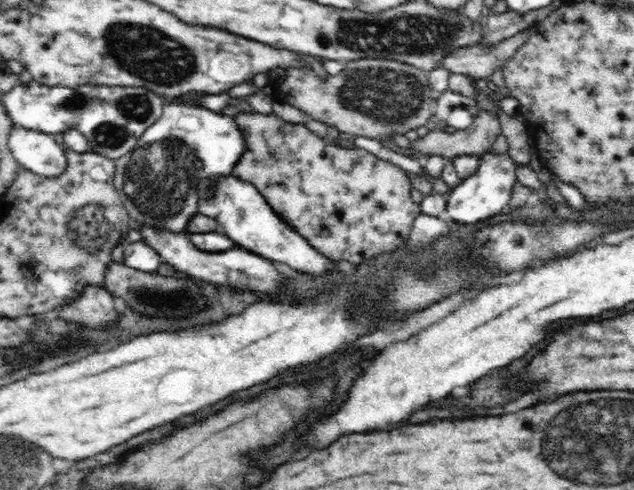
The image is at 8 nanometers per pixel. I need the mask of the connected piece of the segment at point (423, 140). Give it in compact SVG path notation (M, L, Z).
M480 109L469 127L455 130L454 133L437 129L429 130L425 136L413 140L411 147L397 148L397 151L421 160L429 155L440 155L449 160L459 155L479 157L485 151L491 150L491 145L501 135L500 129L497 116Z

